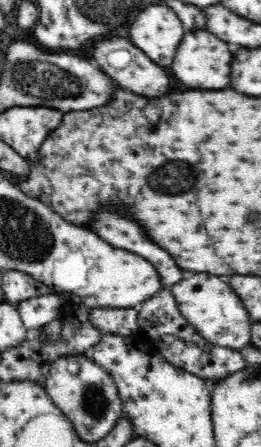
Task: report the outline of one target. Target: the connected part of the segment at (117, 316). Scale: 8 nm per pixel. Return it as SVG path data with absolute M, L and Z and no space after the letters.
M92 308L90 322L102 333L130 336L138 330L138 308Z

